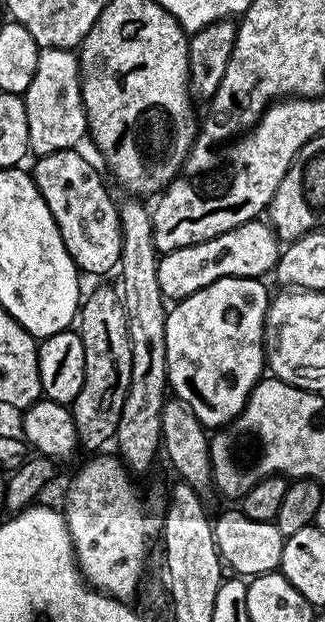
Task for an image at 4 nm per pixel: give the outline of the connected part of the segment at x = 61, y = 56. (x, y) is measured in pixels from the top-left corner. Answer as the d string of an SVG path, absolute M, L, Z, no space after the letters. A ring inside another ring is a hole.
M67 49L41 50L34 79L31 80L30 87L23 98L27 115L28 145L33 156L41 157L48 153L56 153L60 149L79 146L78 143L87 134L87 117L83 107L79 58L75 52Z

